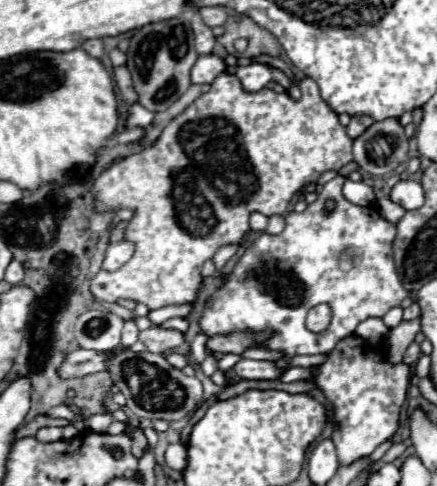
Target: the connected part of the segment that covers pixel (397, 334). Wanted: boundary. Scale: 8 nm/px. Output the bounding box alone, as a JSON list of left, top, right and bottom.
[387,318,421,362]

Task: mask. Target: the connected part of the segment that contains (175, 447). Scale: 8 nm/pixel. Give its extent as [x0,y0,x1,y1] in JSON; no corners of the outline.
[165,442,187,470]

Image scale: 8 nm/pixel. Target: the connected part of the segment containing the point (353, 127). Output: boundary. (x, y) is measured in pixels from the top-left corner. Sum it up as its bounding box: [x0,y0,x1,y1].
[347,118,373,140]

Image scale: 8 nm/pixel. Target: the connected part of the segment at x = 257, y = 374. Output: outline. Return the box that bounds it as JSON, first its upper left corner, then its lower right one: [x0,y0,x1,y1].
[233,358,283,380]

